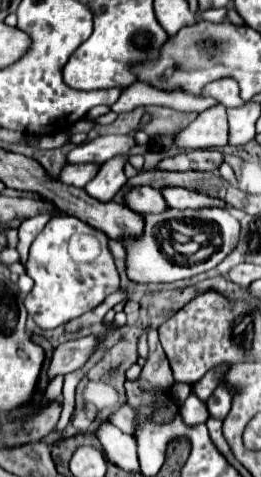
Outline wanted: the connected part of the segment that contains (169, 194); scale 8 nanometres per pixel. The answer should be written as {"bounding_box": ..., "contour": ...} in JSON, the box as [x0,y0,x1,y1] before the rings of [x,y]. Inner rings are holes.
{"bounding_box":[163,187,227,209],"contour":[[[167,187],[163,189],[163,197],[165,201],[169,203],[169,207],[173,209],[205,209],[205,207],[221,207],[225,209],[227,203],[221,201],[221,199],[215,199],[215,197],[209,197],[209,195],[203,195],[203,193],[197,193],[197,191],[187,191],[183,187]]]}

